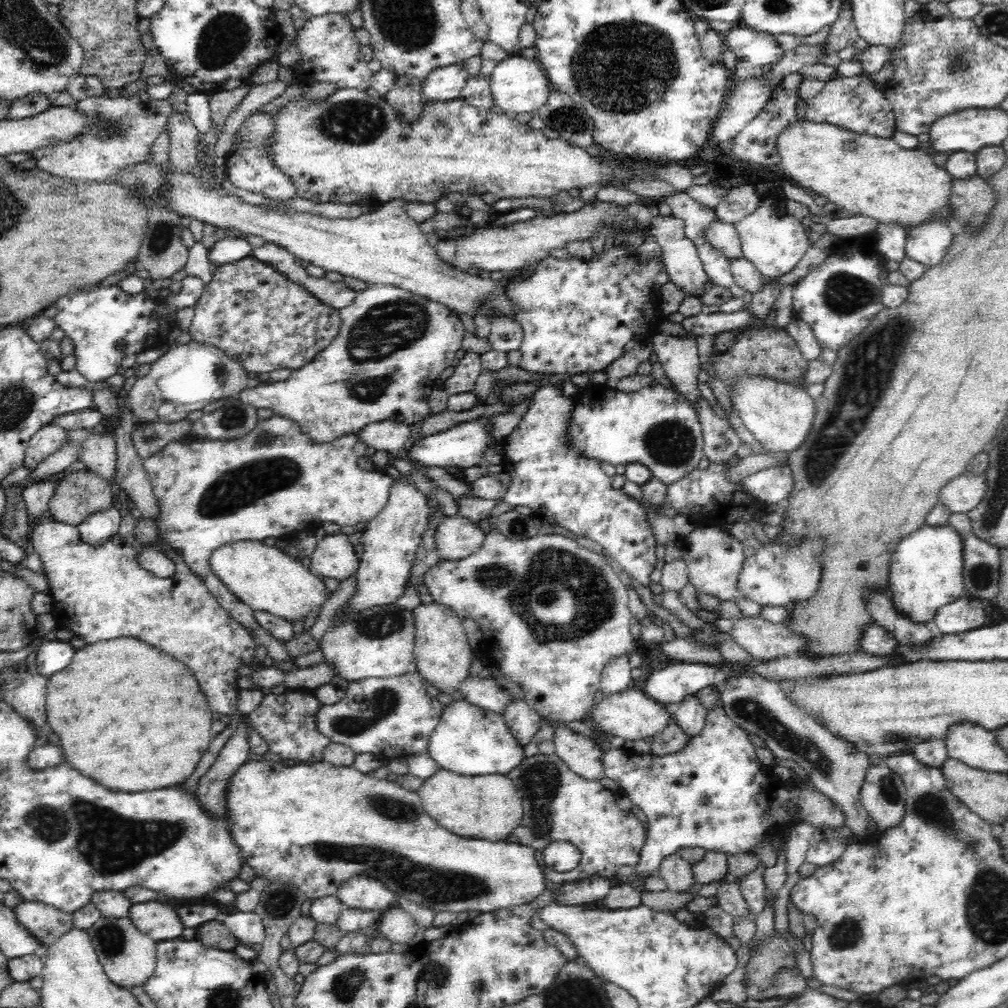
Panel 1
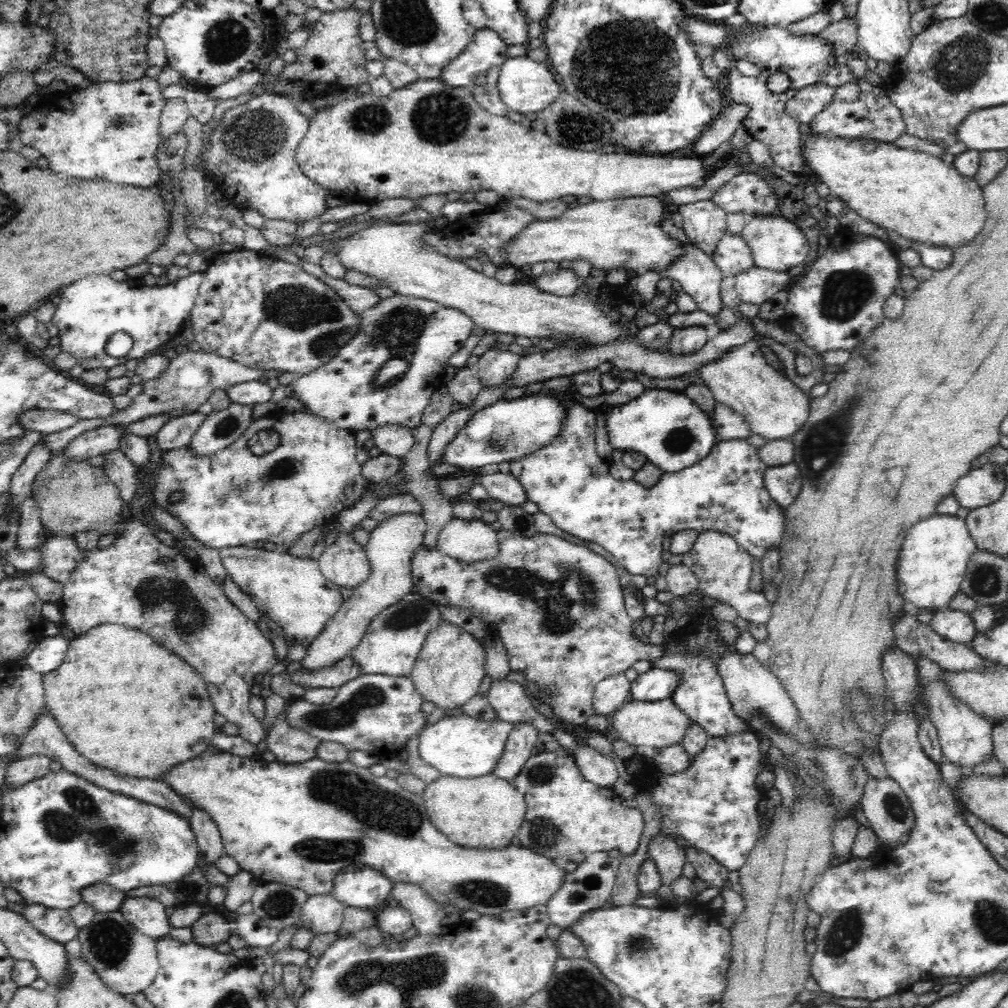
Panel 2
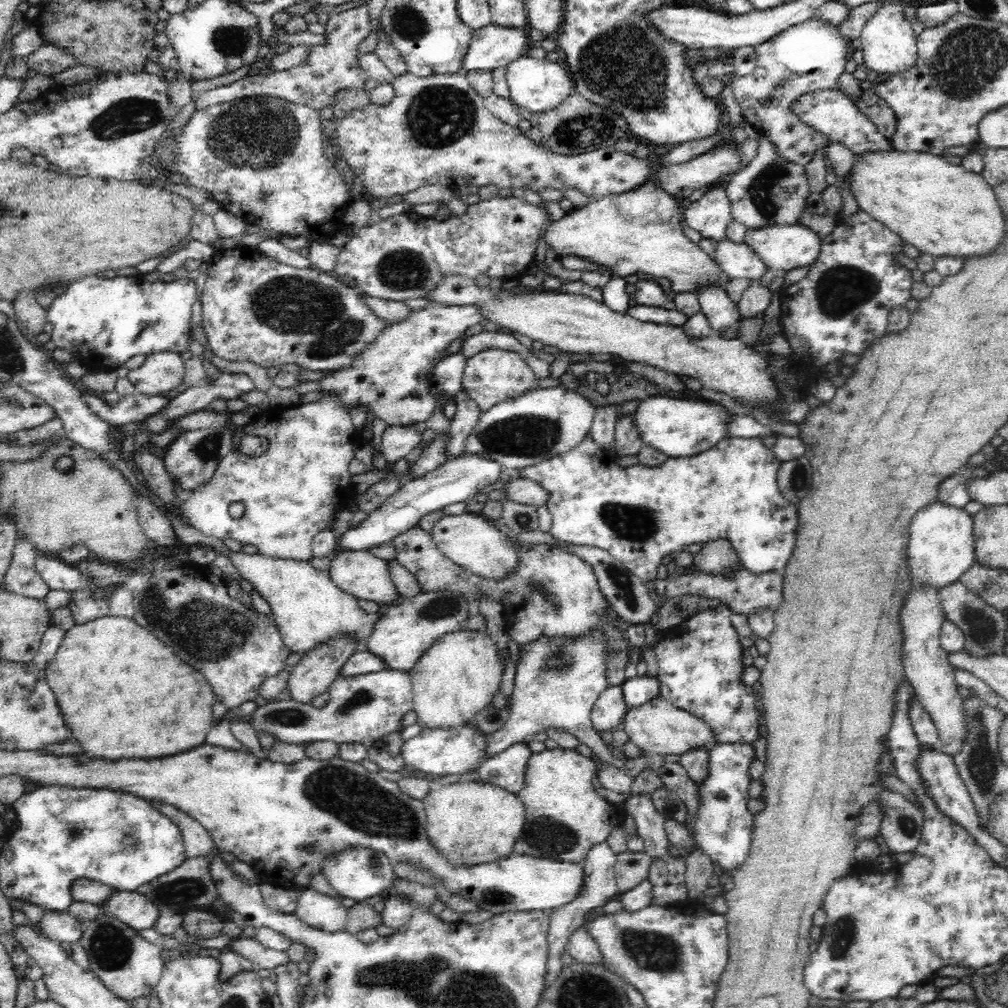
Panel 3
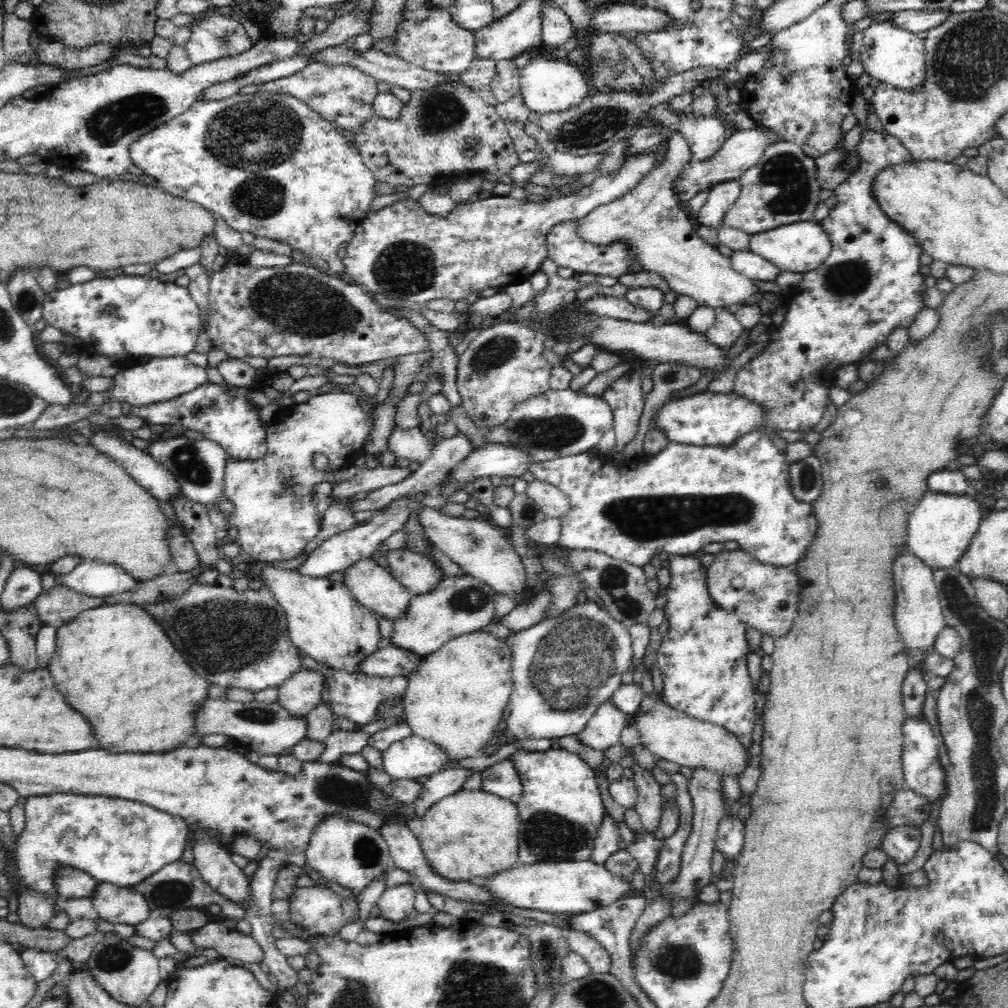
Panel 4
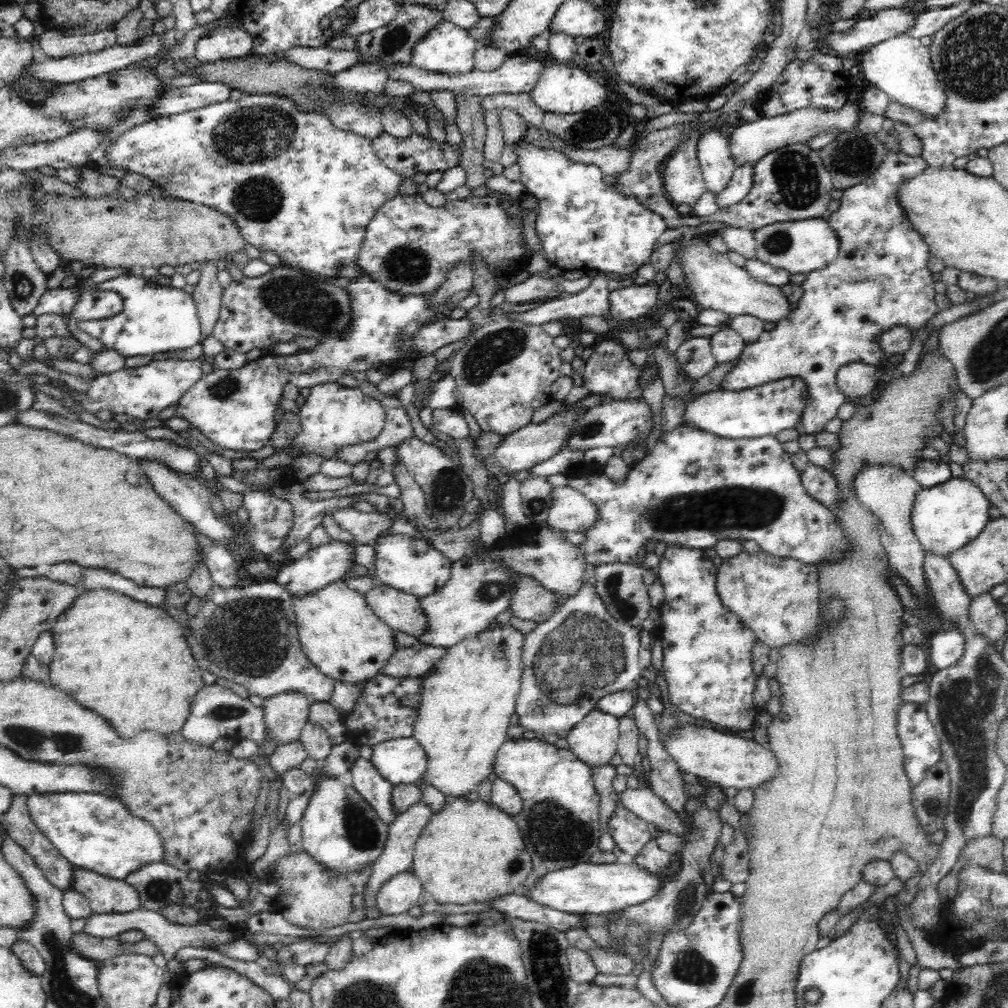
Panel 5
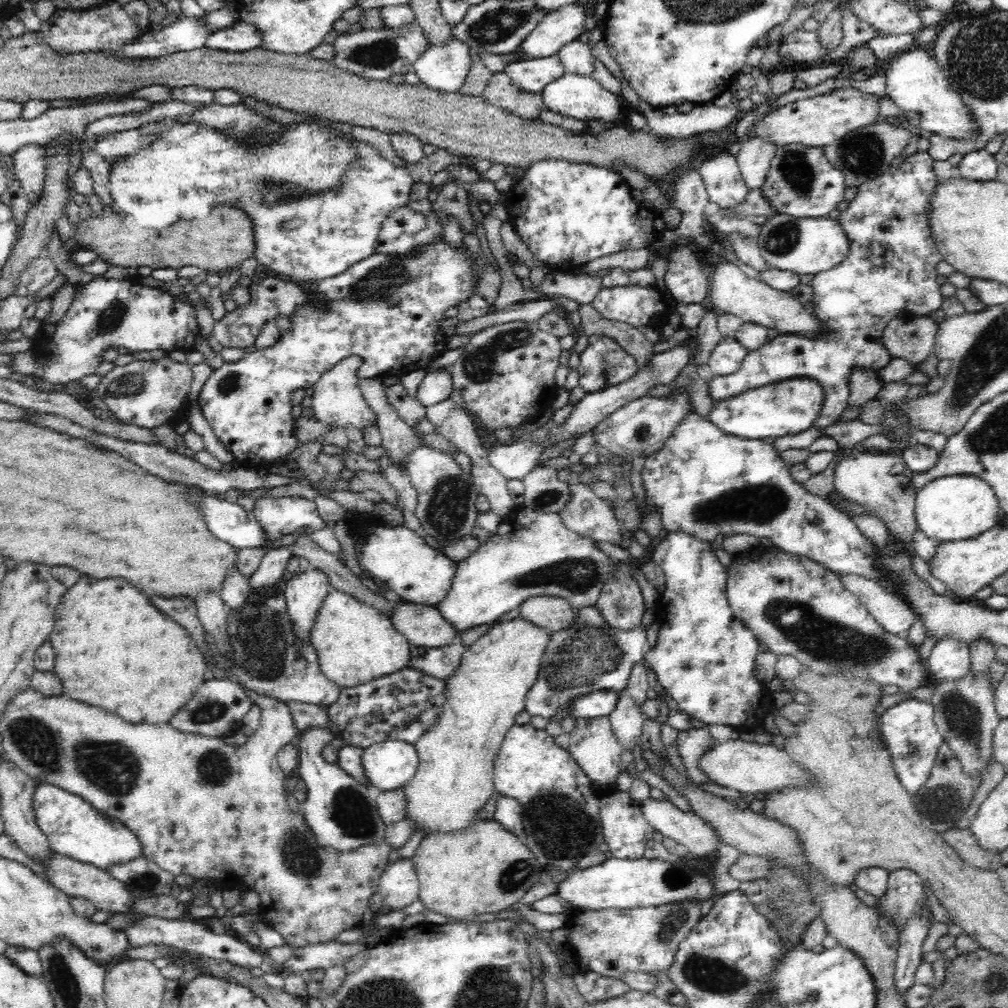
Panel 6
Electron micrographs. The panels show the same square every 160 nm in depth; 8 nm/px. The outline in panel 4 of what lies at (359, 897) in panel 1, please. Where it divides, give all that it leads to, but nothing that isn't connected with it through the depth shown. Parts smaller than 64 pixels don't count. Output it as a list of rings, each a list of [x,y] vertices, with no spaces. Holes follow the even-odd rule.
[[[340,817],[325,819],[315,830],[308,846],[306,861],[318,871],[322,881],[337,883],[351,889],[358,896],[386,874],[388,864],[392,864],[387,841],[381,832],[369,829],[369,826],[342,821]]]

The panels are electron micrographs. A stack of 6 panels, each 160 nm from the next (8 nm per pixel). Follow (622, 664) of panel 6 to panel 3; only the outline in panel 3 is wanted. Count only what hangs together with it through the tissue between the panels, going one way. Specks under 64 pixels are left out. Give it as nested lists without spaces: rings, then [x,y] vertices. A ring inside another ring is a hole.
[[[572,642],[572,646],[532,646],[528,658],[517,656],[509,718],[501,729],[488,736],[488,758],[506,750],[521,739],[544,735],[546,728],[561,728],[592,749],[604,764],[621,765],[623,757],[602,741],[591,721],[592,706],[601,690],[609,686],[608,677],[600,670],[600,650],[592,642]]]

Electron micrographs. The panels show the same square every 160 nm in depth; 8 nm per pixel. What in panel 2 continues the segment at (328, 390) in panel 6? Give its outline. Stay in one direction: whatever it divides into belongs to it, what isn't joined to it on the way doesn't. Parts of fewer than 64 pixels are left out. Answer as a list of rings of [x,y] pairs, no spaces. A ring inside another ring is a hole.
[[[299,411],[284,414],[284,416],[280,418],[267,416],[254,419],[251,425],[232,442],[230,446],[224,447],[224,450],[214,451],[212,454],[200,455],[198,451],[192,450],[191,446],[188,445],[177,447],[176,450],[164,451],[162,456],[158,468],[153,472],[154,480],[152,481],[150,489],[151,498],[164,508],[164,510],[167,510],[172,516],[176,517],[196,540],[206,544],[208,547],[218,550],[228,546],[244,546],[262,540],[262,542],[272,542],[272,544],[276,544],[276,546],[279,546],[279,548],[287,552],[288,548],[290,548],[304,532],[316,528],[317,525],[325,527],[326,524],[336,520],[338,513],[342,513],[344,509],[351,508],[352,505],[358,504],[368,493],[368,488],[372,486],[372,484],[361,475],[362,466],[356,461],[356,437],[354,433],[346,429],[331,428],[331,426],[329,426],[327,422],[324,422],[324,420],[321,420],[321,418],[313,417],[312,414],[302,414]],[[266,429],[275,430],[280,434],[279,445],[273,451],[268,451],[263,455],[251,454],[251,450],[249,449],[251,436],[254,436],[254,433]]]

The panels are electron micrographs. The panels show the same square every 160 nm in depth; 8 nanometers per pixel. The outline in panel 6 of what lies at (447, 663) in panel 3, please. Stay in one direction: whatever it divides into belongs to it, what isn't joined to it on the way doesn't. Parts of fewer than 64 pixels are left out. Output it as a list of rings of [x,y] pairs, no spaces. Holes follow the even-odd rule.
[[[519,616],[493,623],[488,631],[469,647],[465,647],[452,675],[444,680],[446,700],[440,706],[440,716],[432,728],[428,728],[413,744],[419,756],[414,776],[403,786],[406,797],[406,819],[414,821],[416,830],[436,830],[440,824],[471,822],[478,818],[478,810],[494,794],[493,770],[497,752],[514,720],[524,710],[524,694],[537,681],[537,668],[548,643],[549,631]]]

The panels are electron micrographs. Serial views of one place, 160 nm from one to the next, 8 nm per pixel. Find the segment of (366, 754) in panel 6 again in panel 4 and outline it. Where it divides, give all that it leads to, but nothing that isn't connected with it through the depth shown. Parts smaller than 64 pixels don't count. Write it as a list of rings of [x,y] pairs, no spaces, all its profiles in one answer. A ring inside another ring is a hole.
[[[410,735],[381,752],[383,769],[393,780],[425,779],[443,770],[448,753],[430,739]]]

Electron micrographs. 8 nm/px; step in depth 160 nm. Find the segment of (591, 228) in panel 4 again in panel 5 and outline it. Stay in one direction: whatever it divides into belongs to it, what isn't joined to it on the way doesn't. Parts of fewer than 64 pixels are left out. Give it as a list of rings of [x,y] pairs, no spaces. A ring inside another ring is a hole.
[[[682,240],[680,248],[684,250],[682,266],[690,290],[689,296],[694,296],[695,303],[701,309],[717,310],[732,317],[749,314],[760,318],[768,325],[792,314],[790,301],[780,287],[754,280],[744,267],[731,263],[726,258],[726,253],[712,252],[706,240],[704,242]]]

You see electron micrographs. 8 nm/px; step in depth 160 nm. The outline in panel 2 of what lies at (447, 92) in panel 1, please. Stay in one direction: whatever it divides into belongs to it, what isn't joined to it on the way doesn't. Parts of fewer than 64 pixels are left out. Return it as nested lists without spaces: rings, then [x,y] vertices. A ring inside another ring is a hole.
[[[488,28],[475,32],[470,44],[456,58],[444,66],[437,80],[447,88],[470,86],[477,74],[494,66],[501,66],[507,59],[508,45]]]

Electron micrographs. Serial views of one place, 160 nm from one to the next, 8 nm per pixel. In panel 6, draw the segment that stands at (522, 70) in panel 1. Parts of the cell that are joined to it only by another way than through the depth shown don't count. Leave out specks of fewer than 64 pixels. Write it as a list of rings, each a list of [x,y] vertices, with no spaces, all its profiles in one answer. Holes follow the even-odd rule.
[[[565,72],[560,78],[553,79],[541,90],[543,103],[548,110],[553,113],[586,120],[586,118],[595,118],[603,120],[610,125],[615,125],[622,116],[622,102],[620,95],[616,95],[607,89],[604,89],[593,77],[588,75],[570,74]]]

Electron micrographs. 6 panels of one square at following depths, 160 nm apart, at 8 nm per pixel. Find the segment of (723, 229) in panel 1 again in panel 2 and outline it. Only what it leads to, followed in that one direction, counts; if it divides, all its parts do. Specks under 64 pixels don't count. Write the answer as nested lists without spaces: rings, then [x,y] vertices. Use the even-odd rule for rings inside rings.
[[[728,232],[721,236],[711,257],[724,277],[736,276],[755,266],[747,242],[741,236],[734,236]]]

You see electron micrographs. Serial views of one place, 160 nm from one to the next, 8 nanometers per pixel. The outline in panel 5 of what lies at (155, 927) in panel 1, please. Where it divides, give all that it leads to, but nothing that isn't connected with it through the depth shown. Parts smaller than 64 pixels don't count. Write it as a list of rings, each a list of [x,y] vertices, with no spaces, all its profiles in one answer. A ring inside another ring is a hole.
[[[74,866],[72,890],[88,898],[93,914],[124,914],[142,908],[138,892],[126,881],[114,881]]]

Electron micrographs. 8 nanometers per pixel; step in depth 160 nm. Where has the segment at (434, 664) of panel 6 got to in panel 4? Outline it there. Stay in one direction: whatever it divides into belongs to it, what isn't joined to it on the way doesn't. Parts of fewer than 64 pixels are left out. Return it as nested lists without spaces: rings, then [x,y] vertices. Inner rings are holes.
[[[385,643],[374,654],[364,658],[362,664],[358,666],[358,672],[380,678],[384,678],[385,675],[405,673],[409,675],[420,664],[422,658]]]

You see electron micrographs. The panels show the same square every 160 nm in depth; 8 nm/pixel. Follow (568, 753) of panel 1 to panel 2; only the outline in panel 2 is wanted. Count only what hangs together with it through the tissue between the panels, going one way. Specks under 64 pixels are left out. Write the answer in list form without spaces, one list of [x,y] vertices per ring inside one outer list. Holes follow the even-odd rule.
[[[579,745],[574,750],[570,750],[574,755],[576,766],[587,781],[596,786],[612,789],[618,782],[620,774],[614,760],[602,755],[600,751],[590,745]]]

